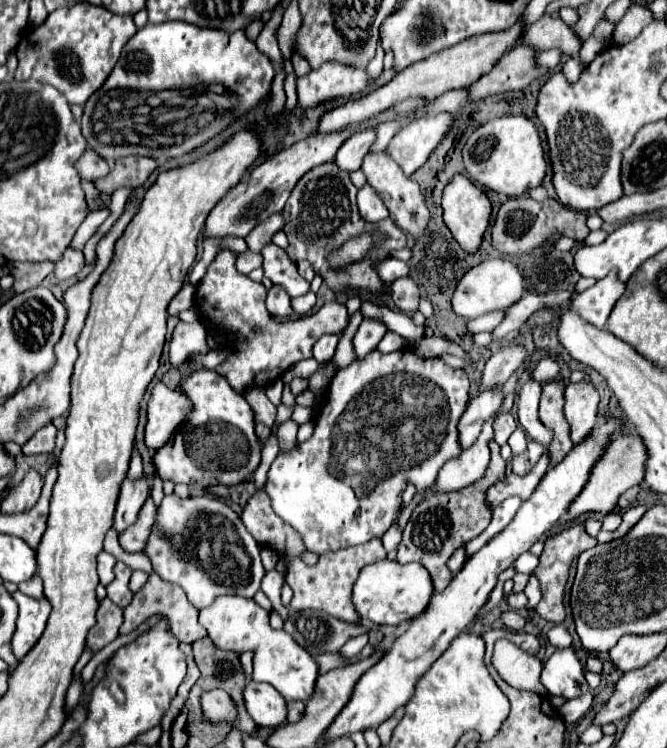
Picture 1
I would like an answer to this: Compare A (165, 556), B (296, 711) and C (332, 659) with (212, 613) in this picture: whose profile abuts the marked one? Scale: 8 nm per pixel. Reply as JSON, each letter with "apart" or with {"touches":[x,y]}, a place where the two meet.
{"A":{"touches":[226,594]},"B":{"touches":[296,700]},"C":{"touches":[317,664]}}

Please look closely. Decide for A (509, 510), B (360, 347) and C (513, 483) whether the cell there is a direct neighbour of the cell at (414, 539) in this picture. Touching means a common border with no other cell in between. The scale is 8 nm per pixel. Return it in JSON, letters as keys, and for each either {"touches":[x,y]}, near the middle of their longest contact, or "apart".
{"A":{"touches":[483,530]},"B":"apart","C":{"touches":[488,489]}}

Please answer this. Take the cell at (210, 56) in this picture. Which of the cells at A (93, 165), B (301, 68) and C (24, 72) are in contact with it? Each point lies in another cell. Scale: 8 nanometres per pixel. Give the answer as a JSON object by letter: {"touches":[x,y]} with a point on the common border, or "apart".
{"A":{"touches":[99,154]},"B":"apart","C":{"touches":[112,67]}}

